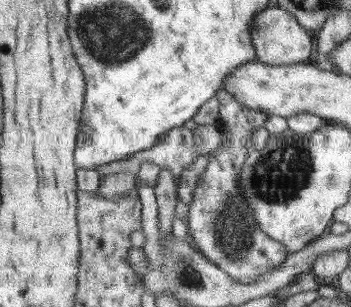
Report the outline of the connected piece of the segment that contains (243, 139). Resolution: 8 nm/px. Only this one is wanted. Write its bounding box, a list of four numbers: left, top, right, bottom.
[188,88,284,284]

